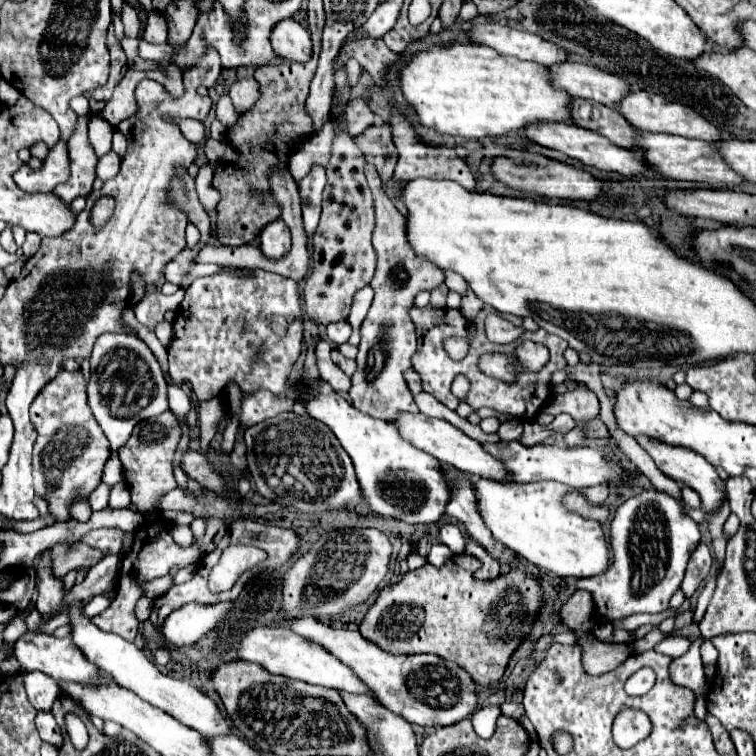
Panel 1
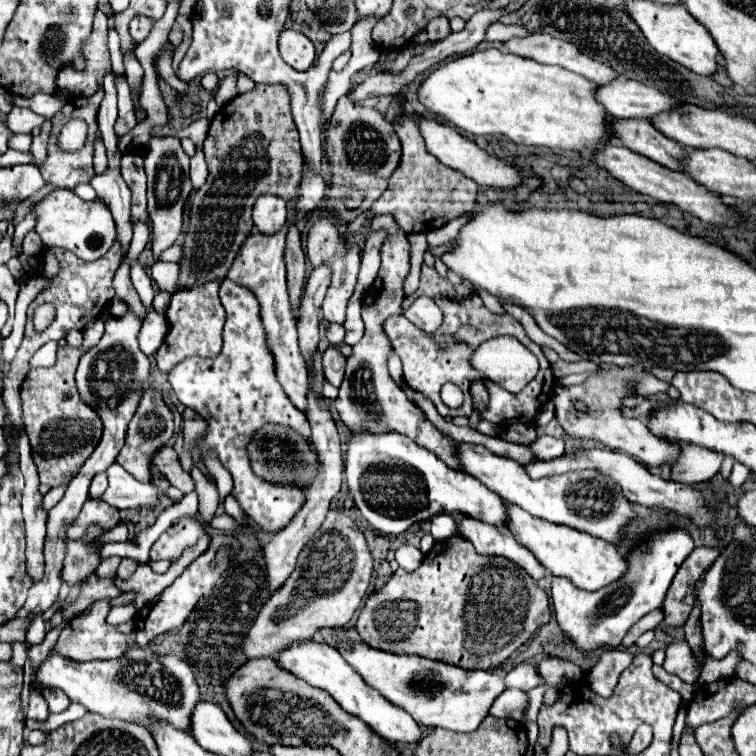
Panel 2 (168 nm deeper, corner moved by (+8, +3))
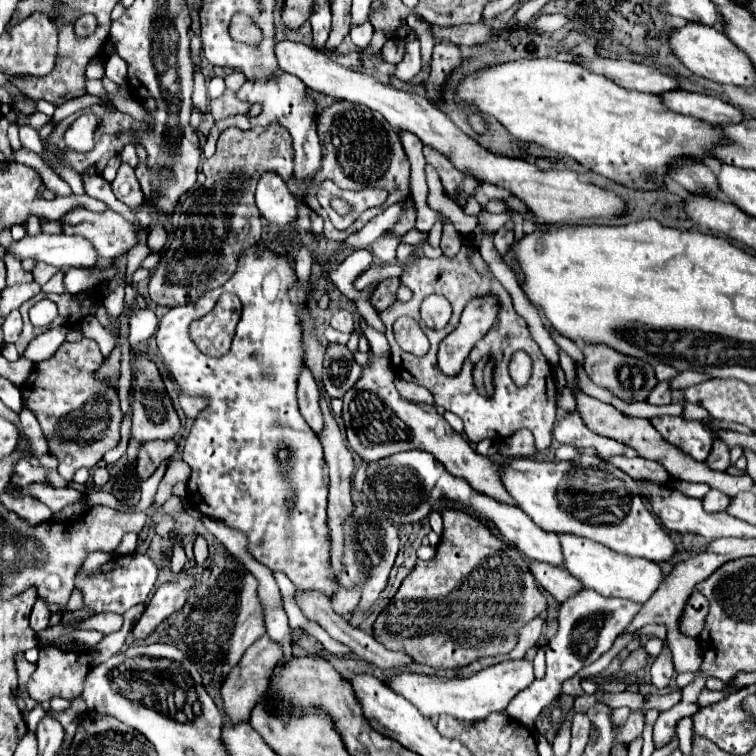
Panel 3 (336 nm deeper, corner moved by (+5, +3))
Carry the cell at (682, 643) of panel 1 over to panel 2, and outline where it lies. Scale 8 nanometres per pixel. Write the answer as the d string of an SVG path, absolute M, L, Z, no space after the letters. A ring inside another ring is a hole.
M605 648L599 656L599 662L589 670L585 682L601 696L611 696L619 674L633 662L635 654L619 648Z

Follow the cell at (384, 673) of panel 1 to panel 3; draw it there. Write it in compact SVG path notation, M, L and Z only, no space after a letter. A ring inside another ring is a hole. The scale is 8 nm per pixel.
M506 660L500 664L494 664L470 678L440 678L440 676L428 676L418 674L412 670L402 670L392 680L388 680L388 686L392 686L398 694L402 694L406 700L410 700L424 716L436 718L440 714L452 714L464 724L472 724L476 720L484 720L492 712L502 712L510 700L528 688L534 682L534 666L530 660Z

